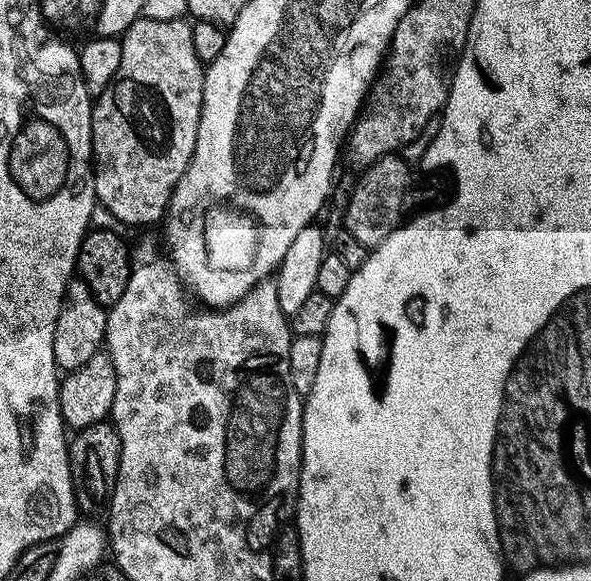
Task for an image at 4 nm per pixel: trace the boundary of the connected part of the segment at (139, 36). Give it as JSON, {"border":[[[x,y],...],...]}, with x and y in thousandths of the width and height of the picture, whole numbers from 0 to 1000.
{"border":[[[313,31],[289,38],[232,33],[203,64],[208,100],[195,134],[157,179],[157,318],[164,349],[188,361],[206,387],[267,384],[286,356],[293,324],[327,270],[340,208],[347,117],[332,96],[325,48]]]}

